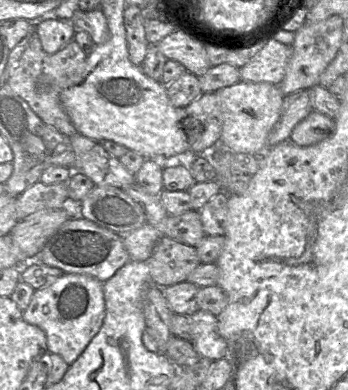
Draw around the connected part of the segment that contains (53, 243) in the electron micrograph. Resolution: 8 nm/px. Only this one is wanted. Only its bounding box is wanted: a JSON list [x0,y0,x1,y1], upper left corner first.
[37,217,130,283]

